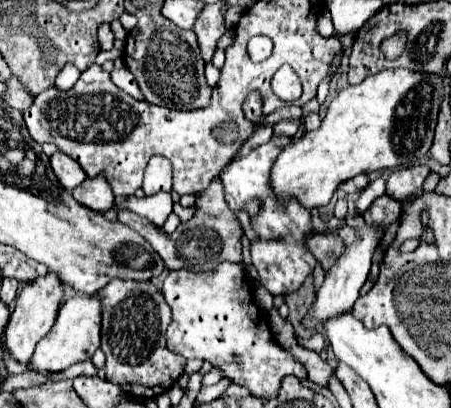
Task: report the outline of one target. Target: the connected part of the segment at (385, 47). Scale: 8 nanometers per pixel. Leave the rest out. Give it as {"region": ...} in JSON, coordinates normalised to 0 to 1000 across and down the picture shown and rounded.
{"region":[[[876,81],[871,91],[849,100],[845,125],[863,135],[863,145],[880,145],[894,130],[894,115],[898,115],[898,81]]]}

